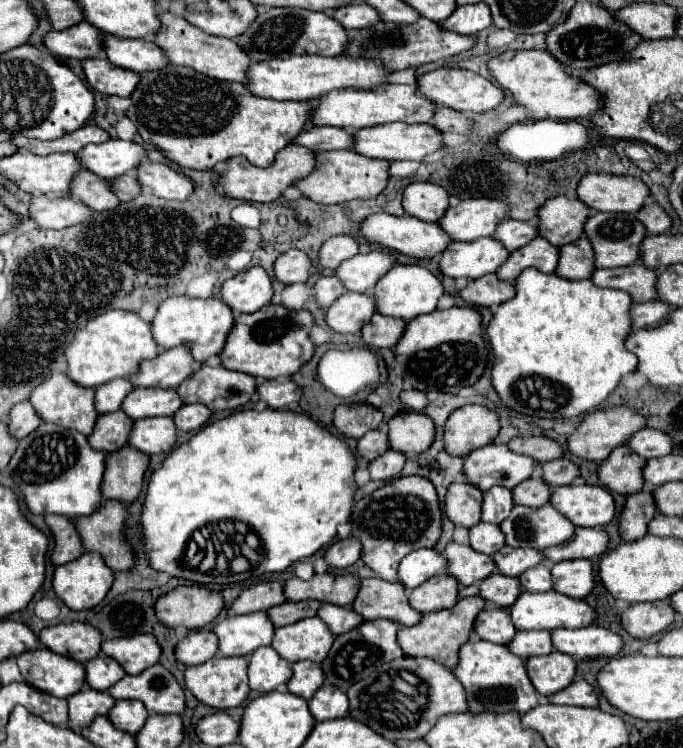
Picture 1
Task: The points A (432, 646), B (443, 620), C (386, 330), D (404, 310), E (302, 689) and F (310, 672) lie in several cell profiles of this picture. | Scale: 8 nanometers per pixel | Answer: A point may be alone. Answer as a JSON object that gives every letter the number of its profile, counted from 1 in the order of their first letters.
{"A":1,"B":1,"C":2,"D":3,"E":4,"F":4}

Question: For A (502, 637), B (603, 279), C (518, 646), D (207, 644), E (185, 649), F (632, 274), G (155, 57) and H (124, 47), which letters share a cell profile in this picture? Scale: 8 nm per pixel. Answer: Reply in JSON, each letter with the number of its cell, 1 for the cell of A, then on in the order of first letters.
{"A":1,"B":2,"C":3,"D":4,"E":4,"F":2,"G":5,"H":5}

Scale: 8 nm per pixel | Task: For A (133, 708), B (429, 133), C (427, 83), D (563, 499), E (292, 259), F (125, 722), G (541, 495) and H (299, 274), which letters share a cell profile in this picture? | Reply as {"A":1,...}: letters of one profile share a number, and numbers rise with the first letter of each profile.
{"A":1,"B":2,"C":3,"D":4,"E":5,"F":1,"G":6,"H":5}

